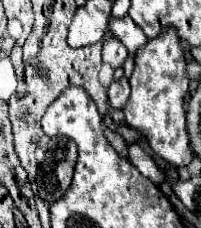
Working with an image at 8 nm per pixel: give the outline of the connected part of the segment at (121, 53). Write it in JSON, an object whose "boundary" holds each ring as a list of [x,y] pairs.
{"boundary":[[[106,36],[104,48],[102,48],[102,60],[104,60],[106,64],[110,64],[112,68],[122,68],[126,56],[128,56],[126,46],[124,46],[122,42],[118,42],[118,38]]]}

